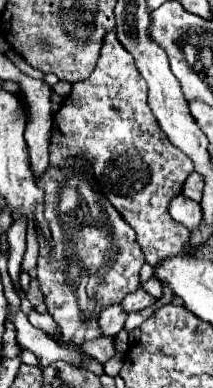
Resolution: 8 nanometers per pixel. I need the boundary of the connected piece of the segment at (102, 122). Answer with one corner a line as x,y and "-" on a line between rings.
115,31
103,37
99,61
91,77
75,83
71,95
63,99
61,109
53,115
49,149
51,167
65,165
65,157
77,153
83,153
91,161
105,197
135,229
137,243
149,265
185,249
191,231
171,219
167,207
181,193
185,179
193,171
193,163
169,143
159,123
155,123
155,115
151,115
147,105
147,83
135,71
131,55
115,39

